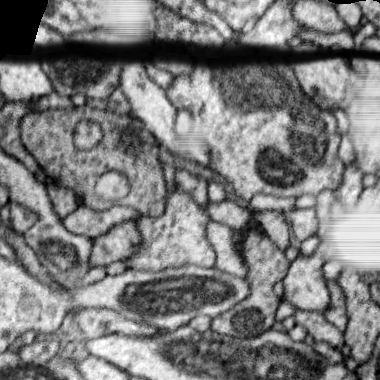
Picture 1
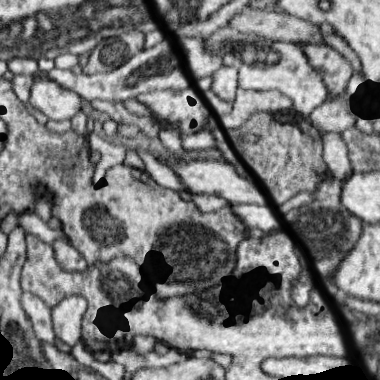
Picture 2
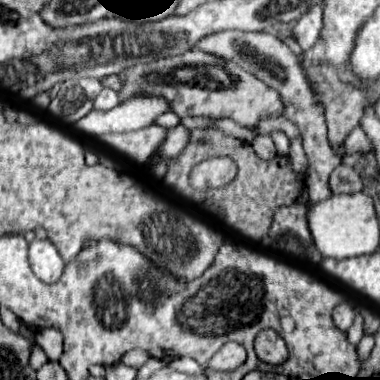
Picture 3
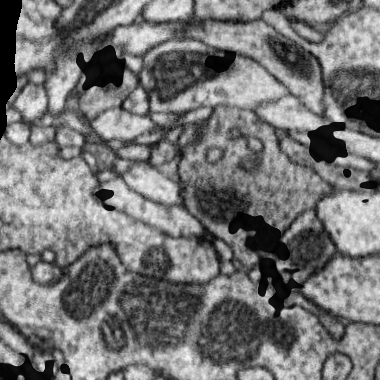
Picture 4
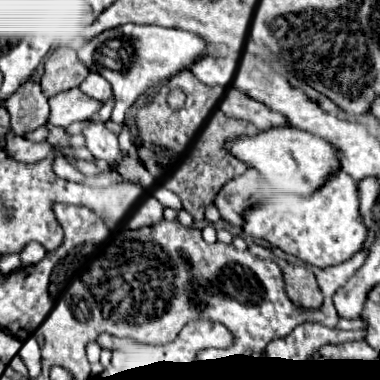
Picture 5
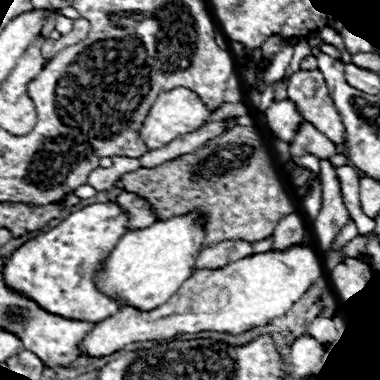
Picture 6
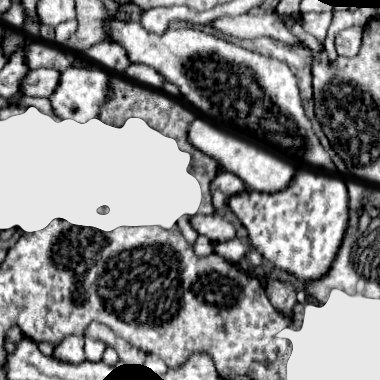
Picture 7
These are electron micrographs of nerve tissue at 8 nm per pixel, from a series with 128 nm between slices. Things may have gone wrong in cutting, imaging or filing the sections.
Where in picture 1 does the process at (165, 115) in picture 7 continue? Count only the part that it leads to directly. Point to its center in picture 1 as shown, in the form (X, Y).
(126, 144)

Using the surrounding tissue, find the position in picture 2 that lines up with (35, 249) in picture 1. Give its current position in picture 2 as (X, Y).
(314, 54)

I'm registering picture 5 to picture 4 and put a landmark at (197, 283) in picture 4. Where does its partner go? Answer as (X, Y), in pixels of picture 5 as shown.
(156, 240)

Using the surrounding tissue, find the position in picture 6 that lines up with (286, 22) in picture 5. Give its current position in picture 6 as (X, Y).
(237, 359)

